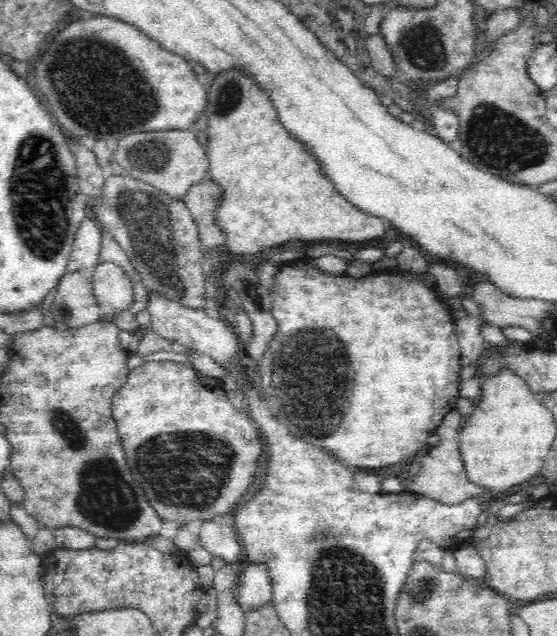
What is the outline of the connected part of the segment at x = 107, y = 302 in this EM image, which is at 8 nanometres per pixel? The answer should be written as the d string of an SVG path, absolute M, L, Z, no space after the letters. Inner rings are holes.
M110 261L98 263L91 281L102 318L112 321L117 312L130 310L134 298L133 284L121 266Z

